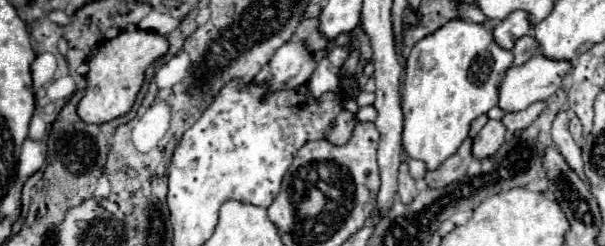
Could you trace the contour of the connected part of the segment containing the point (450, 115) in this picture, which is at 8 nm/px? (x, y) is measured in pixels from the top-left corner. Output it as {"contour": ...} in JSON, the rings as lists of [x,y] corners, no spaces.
{"contour":[[[458,17],[418,41],[406,59],[401,85],[401,107],[404,116],[402,147],[408,157],[422,159],[426,161],[428,169],[436,169],[444,163],[444,159],[454,155],[454,151],[468,137],[470,123],[478,115],[488,113],[488,109],[498,103],[498,89],[506,69],[512,65],[512,59],[512,51],[498,47],[498,43],[494,41],[492,29],[488,29],[488,21],[472,23],[468,19]]]}

